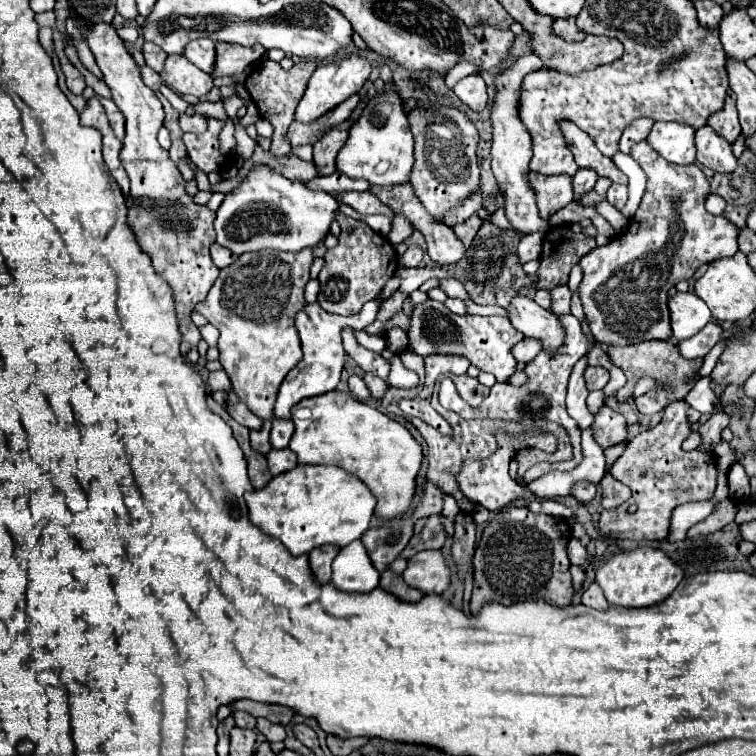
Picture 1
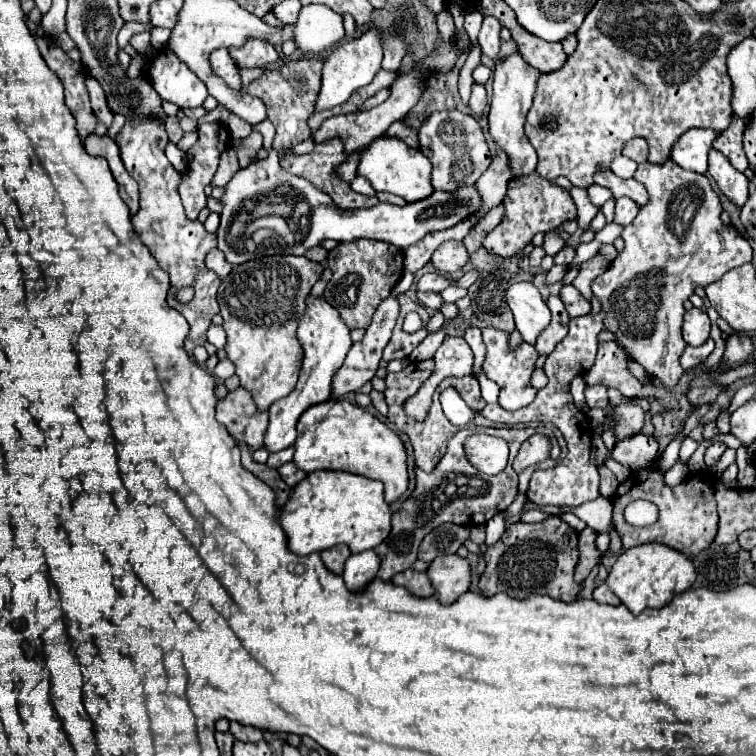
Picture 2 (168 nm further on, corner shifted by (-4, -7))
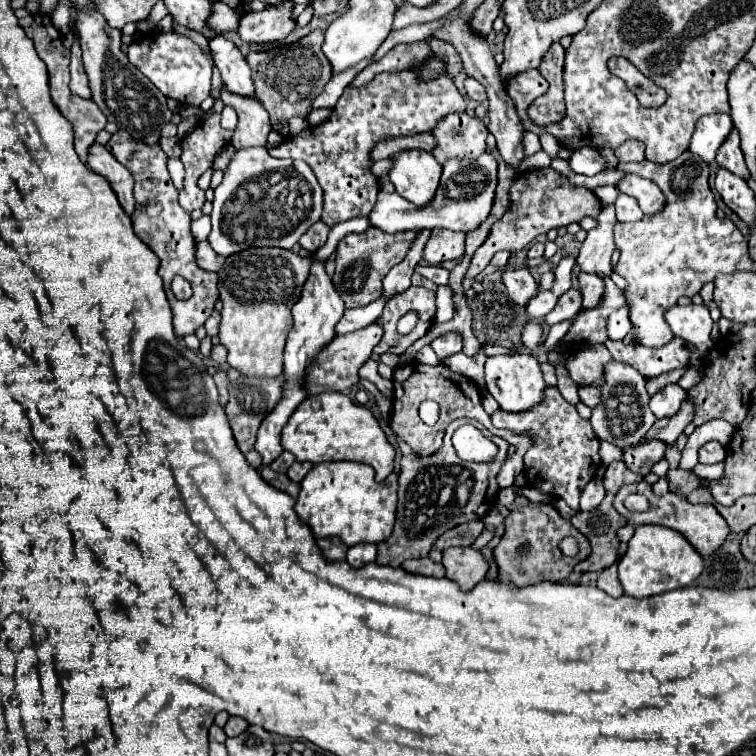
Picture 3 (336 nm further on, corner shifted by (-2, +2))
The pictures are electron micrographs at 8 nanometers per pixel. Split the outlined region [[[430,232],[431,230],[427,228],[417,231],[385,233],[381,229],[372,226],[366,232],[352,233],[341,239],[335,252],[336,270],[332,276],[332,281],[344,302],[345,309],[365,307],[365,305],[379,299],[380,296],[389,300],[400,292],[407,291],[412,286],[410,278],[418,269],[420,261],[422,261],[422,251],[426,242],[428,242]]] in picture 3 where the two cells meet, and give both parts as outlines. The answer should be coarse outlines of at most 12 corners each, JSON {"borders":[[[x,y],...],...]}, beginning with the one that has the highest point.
{"borders":[[[419,230],[341,239],[332,281],[345,309],[382,295]],[[429,228],[419,230],[402,263],[384,276],[382,297],[389,300],[412,286],[422,261]]]}

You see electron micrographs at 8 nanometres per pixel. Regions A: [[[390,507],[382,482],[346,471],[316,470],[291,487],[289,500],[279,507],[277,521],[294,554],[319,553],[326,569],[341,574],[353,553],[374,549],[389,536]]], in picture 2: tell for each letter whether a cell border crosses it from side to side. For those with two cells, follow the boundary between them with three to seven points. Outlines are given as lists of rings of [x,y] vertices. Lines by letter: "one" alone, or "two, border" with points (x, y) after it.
A: two, border (319, 553), (327, 547), (340, 543), (343, 543), (352, 553)

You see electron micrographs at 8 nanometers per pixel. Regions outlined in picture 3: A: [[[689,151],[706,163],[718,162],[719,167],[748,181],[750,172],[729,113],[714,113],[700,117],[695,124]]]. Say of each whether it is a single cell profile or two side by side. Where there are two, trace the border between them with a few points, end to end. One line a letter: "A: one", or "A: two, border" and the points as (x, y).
A: two, border (733, 127), (719, 146), (715, 159)

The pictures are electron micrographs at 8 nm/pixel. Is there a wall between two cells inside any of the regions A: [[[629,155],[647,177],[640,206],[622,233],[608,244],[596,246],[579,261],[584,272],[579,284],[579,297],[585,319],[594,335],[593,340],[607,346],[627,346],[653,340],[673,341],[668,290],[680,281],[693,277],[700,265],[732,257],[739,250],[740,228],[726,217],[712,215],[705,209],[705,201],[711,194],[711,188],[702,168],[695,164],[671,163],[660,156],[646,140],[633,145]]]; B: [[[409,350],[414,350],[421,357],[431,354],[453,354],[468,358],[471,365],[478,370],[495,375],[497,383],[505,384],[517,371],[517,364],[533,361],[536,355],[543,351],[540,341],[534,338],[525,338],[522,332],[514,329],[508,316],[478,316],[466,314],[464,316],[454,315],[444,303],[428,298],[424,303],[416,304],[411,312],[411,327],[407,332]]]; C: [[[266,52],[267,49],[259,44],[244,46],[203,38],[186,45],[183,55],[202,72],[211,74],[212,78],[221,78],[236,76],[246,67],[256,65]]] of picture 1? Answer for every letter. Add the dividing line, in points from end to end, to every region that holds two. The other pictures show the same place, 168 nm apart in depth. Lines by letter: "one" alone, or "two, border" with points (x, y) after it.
A: one
B: two, border (525, 338), (511, 349), (511, 353), (517, 363)
C: two, border (215, 42), (215, 62), (211, 74)

